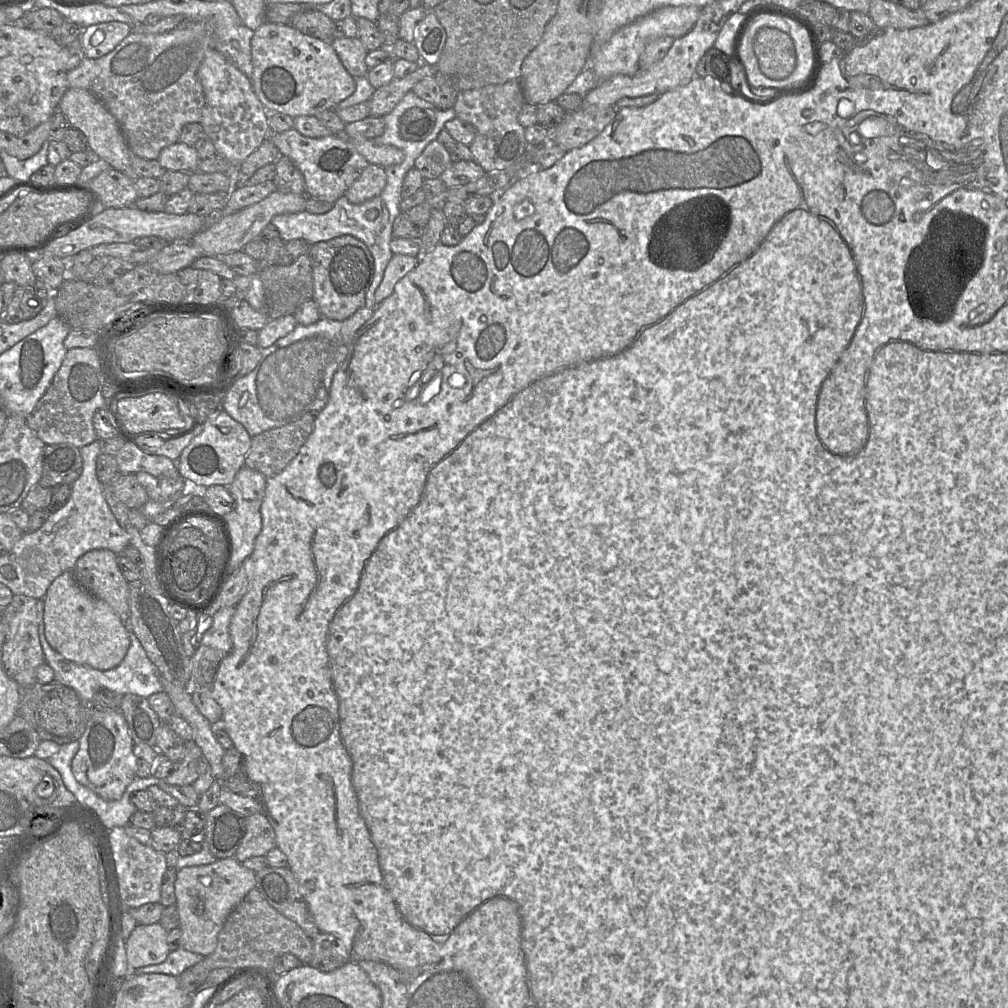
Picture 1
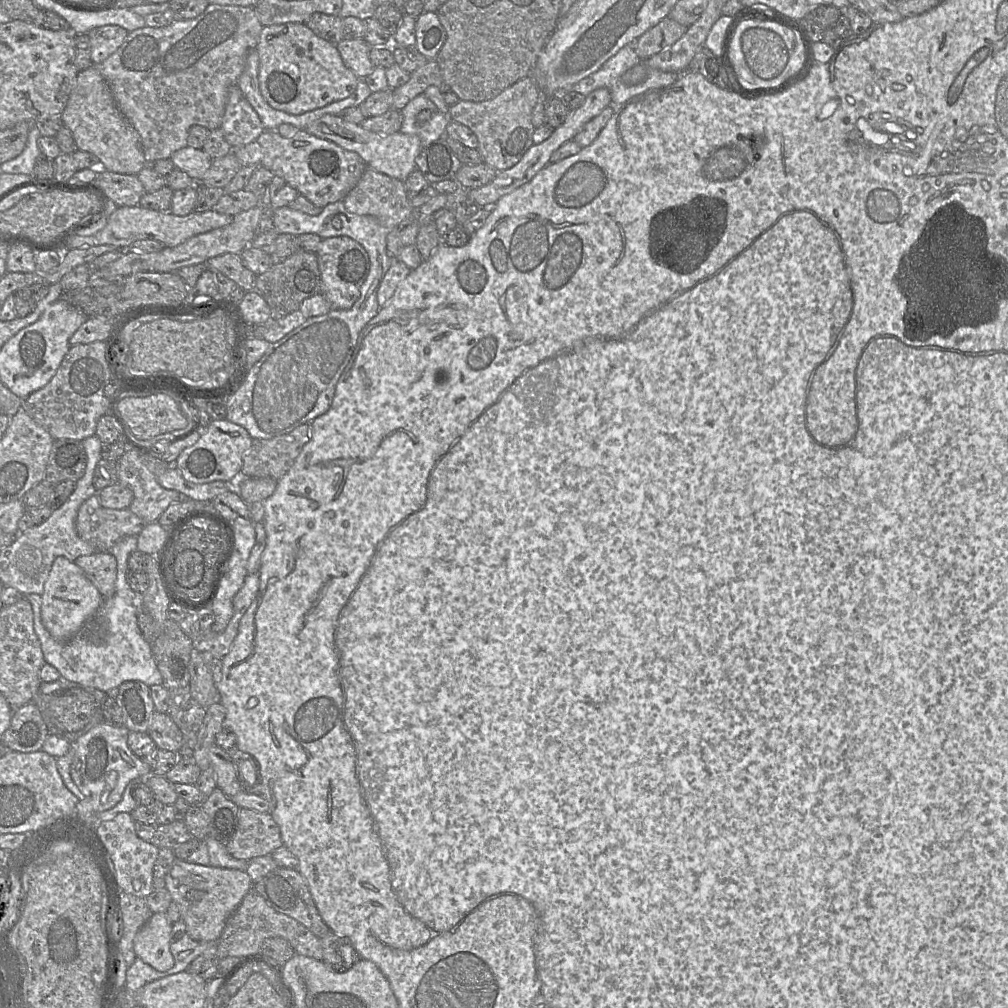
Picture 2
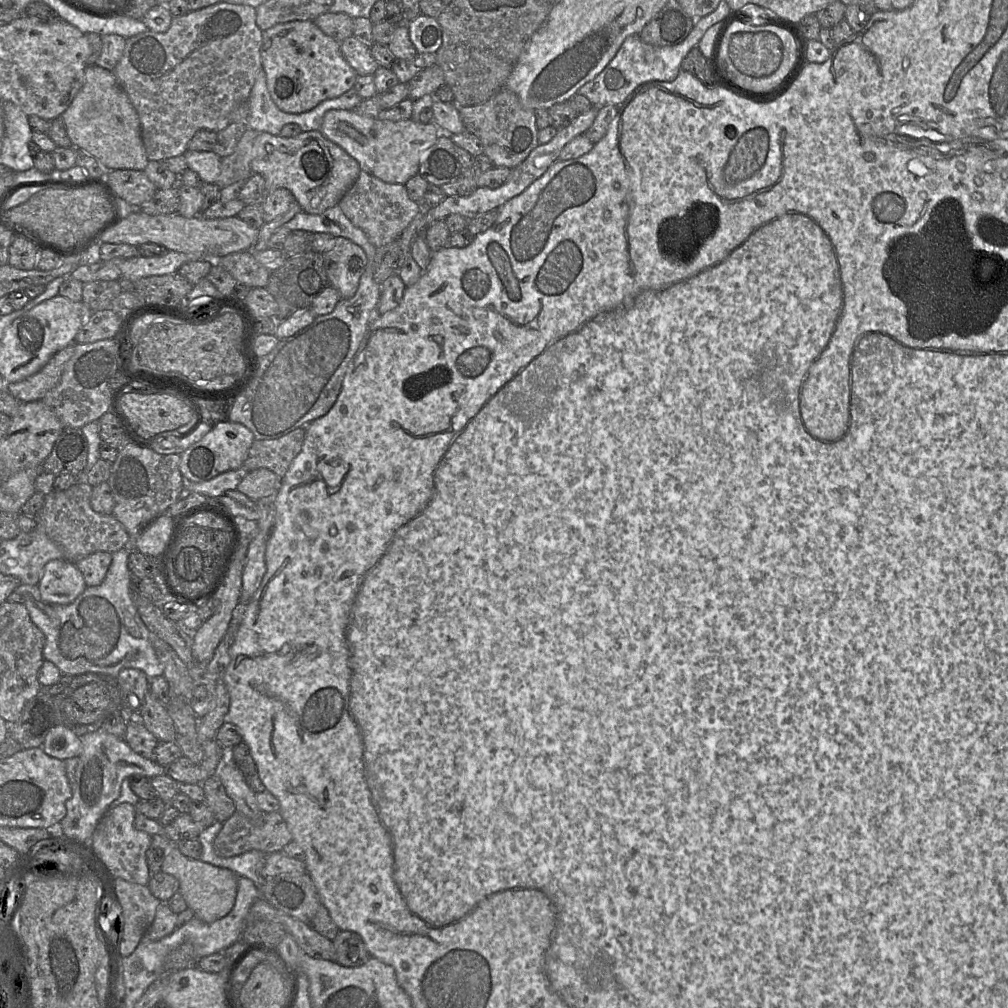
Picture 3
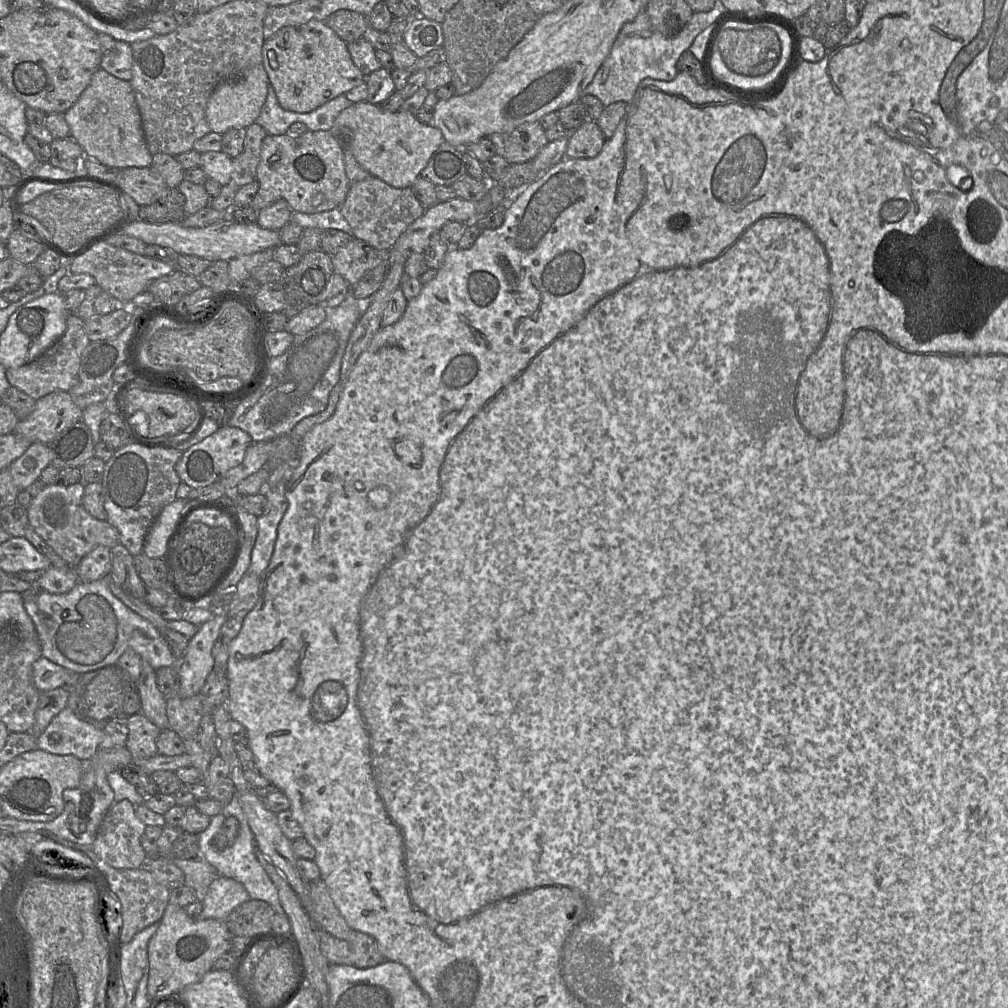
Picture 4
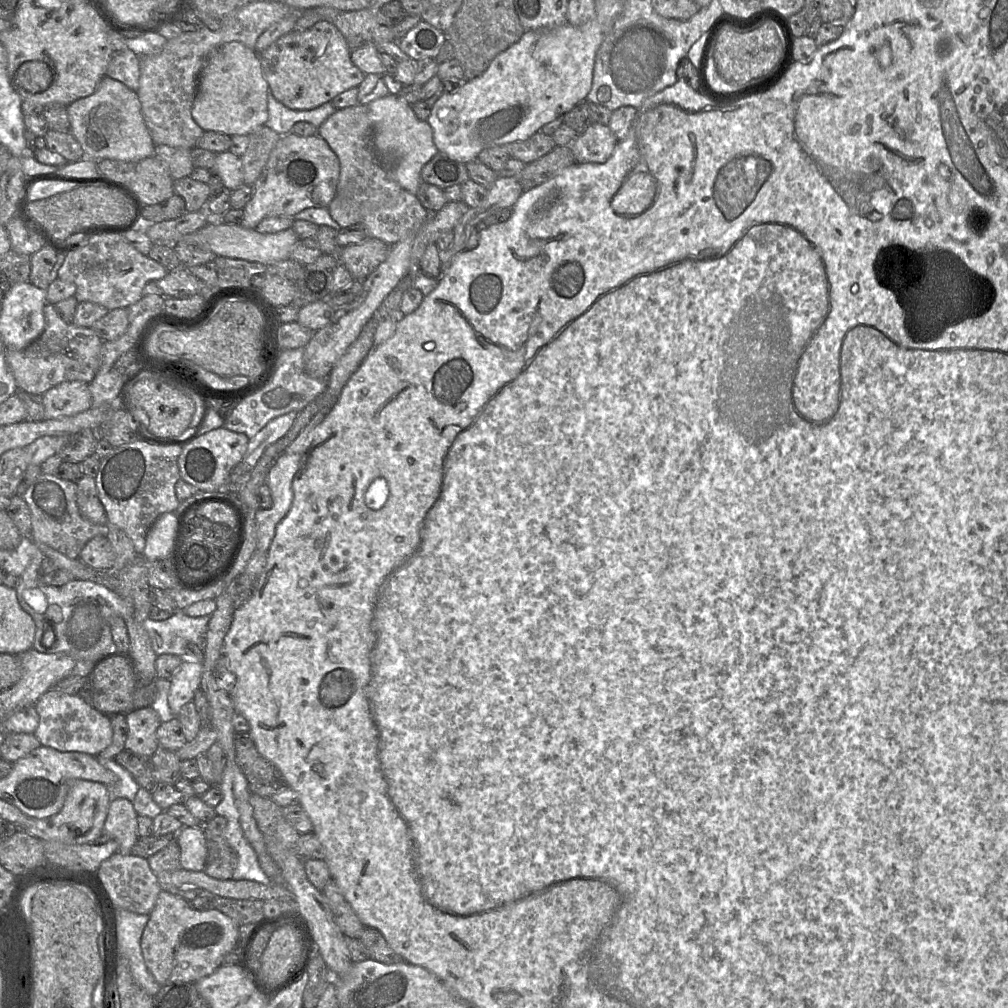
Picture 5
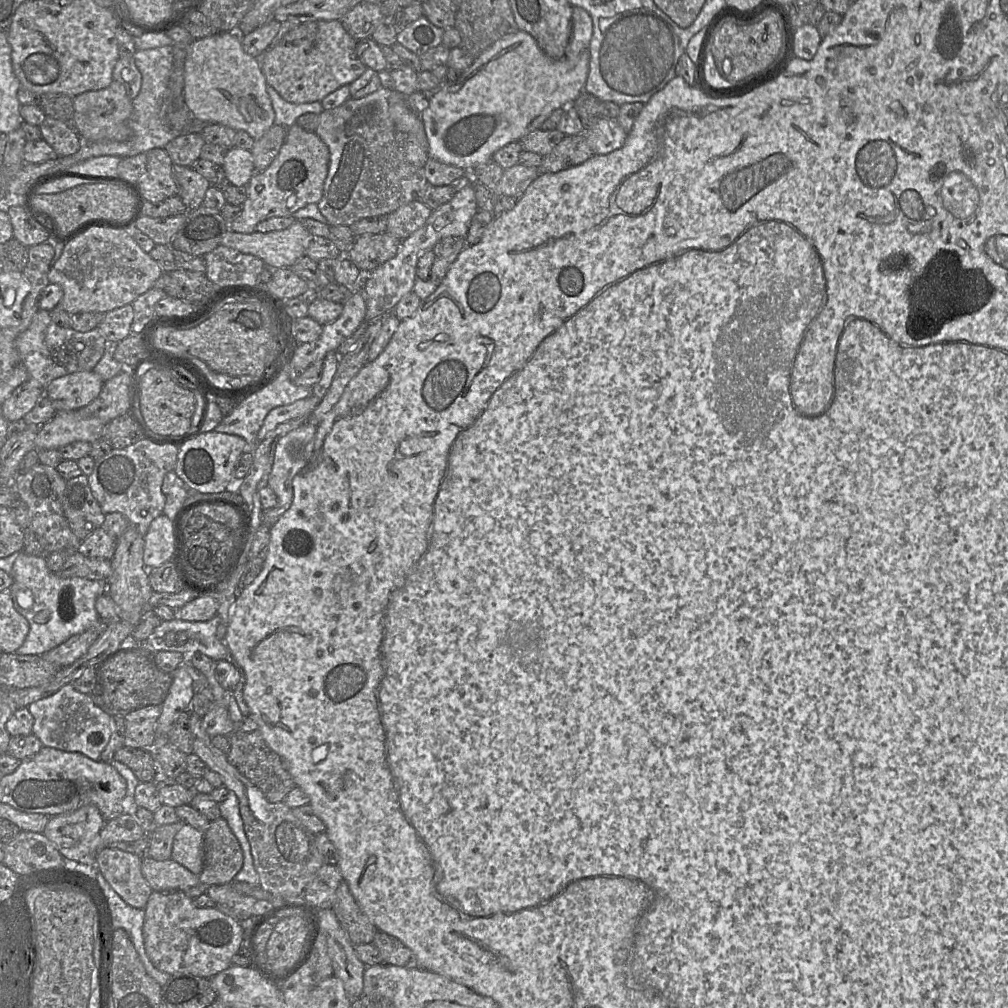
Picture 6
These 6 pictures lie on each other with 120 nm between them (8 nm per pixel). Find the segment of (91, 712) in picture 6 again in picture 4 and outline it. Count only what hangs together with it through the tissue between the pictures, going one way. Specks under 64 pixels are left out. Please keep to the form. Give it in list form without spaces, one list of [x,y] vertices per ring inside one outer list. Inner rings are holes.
[[[65,707],[36,738],[37,747],[57,755],[73,755],[80,760],[90,760],[99,750],[101,729],[78,719]]]

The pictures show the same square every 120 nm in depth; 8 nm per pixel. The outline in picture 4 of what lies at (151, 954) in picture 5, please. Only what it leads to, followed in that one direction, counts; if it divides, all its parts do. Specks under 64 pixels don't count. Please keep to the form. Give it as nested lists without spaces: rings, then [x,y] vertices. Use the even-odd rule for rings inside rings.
[[[168,903],[157,931],[148,942],[147,991],[150,999],[179,992],[184,987],[197,983],[214,968],[215,961],[229,951],[231,937],[226,921],[200,920],[189,916],[184,907]]]

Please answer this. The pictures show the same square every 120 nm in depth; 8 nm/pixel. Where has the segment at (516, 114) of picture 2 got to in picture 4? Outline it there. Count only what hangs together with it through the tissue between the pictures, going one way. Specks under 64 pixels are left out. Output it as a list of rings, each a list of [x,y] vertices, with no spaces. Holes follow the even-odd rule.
[[[539,121],[524,123],[511,132],[494,133],[487,138],[493,143],[496,155],[503,157],[509,164],[531,162],[549,142]]]

